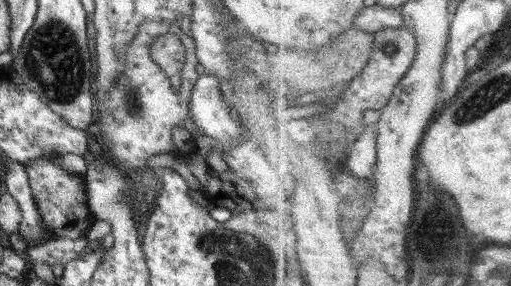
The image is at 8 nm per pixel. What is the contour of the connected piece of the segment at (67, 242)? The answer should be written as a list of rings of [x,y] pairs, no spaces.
[[[83,235],[77,239],[53,238],[37,247],[27,246],[24,252],[31,264],[45,262],[53,269],[57,263],[65,267],[69,261],[77,260],[88,251],[88,245],[87,238]]]

